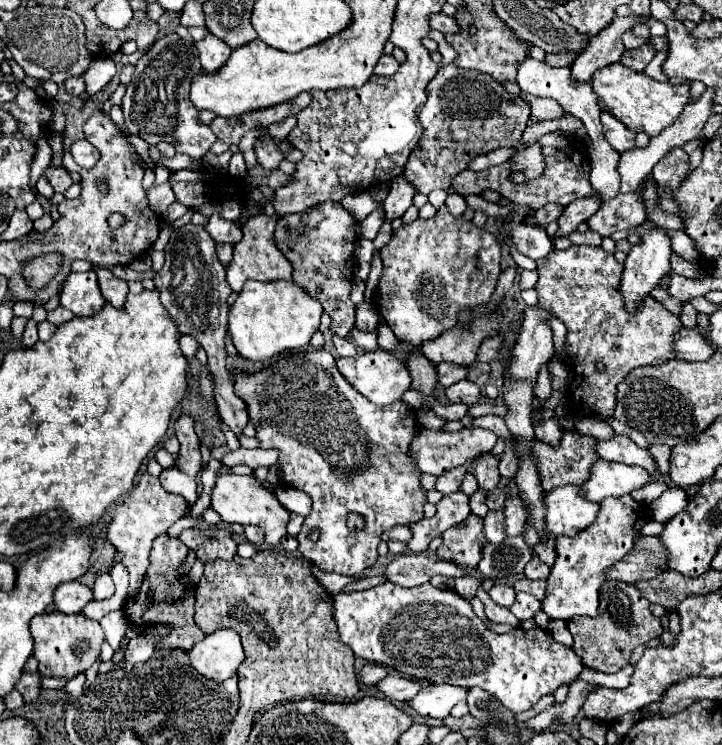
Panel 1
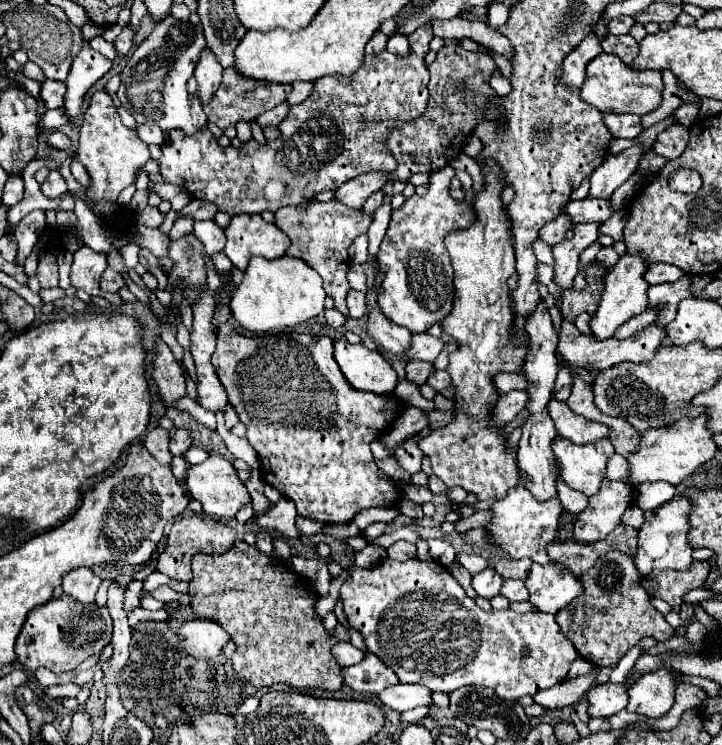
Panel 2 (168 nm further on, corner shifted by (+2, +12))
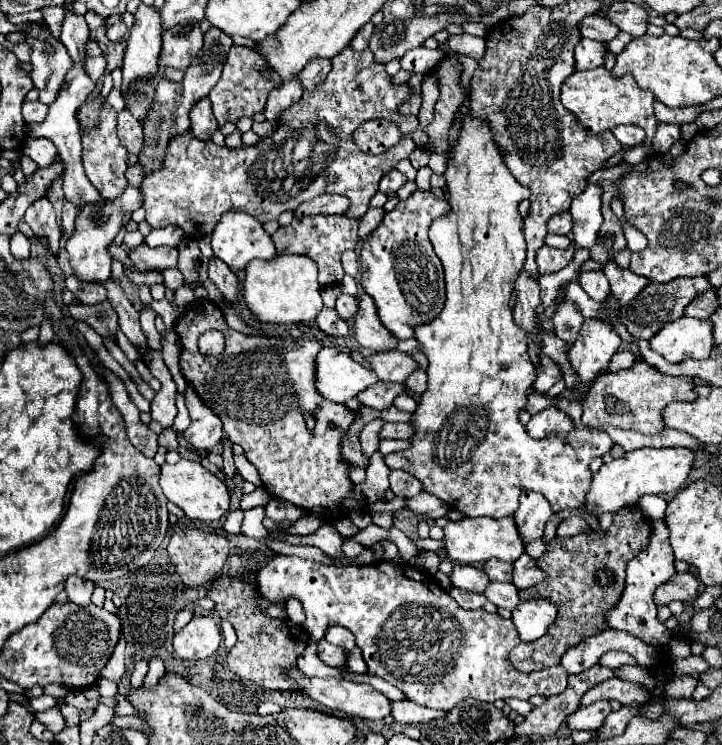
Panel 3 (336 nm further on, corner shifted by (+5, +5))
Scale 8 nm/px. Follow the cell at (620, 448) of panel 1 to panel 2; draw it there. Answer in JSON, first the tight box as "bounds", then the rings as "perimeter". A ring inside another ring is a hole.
{"bounds":[550,400,612,444],"perimeter":[[[550,400],[550,416],[558,428],[558,434],[576,444],[594,444],[602,438],[610,438],[612,432],[606,424],[592,422],[588,418],[574,414],[568,408],[568,404],[558,400]]]}

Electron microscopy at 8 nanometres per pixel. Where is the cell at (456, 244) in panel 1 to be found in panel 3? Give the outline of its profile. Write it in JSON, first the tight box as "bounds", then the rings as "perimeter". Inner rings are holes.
{"bounds":[361,191,449,339],"perimeter":[[[415,191],[409,199],[399,201],[399,205],[391,213],[385,213],[379,227],[375,231],[371,231],[369,237],[363,241],[361,285],[373,297],[377,315],[379,315],[383,327],[397,339],[411,339],[415,325],[431,323],[443,309],[443,303],[445,303],[443,267],[441,267],[439,257],[433,251],[433,245],[429,243],[427,229],[431,225],[431,219],[435,219],[437,215],[443,215],[447,211],[449,211],[449,203],[445,199],[437,199],[431,191]]]}

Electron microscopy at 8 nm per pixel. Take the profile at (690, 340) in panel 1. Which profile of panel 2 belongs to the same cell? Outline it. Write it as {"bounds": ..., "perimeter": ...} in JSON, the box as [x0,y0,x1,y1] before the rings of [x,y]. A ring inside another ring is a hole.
{"bounds":[558,320,666,370],"perimeter":[[[568,320],[562,322],[562,332],[560,332],[560,342],[558,342],[558,354],[560,358],[568,360],[570,364],[576,364],[576,366],[582,366],[582,368],[596,368],[596,370],[606,370],[622,360],[634,360],[634,362],[640,362],[640,358],[644,360],[650,360],[656,350],[662,346],[660,342],[664,340],[664,334],[666,328],[664,326],[658,326],[656,322],[648,324],[644,330],[632,334],[630,338],[626,340],[616,340],[616,338],[608,338],[608,340],[596,340],[592,336],[584,336],[576,330],[576,326]]]}

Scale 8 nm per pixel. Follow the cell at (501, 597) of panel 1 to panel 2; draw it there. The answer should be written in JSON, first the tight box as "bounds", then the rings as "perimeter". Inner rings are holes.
{"bounds":[472,568,504,600],"perimeter":[[[486,568],[472,578],[472,588],[478,592],[478,596],[488,598],[488,600],[500,594],[502,584],[504,584],[504,580],[494,568]]]}

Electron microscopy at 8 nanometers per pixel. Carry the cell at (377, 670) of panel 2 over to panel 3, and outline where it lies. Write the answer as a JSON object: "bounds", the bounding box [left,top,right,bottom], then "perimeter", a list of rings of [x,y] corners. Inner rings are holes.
{"bounds":[297,643,343,679],"perimeter":[[[309,643],[309,647],[299,655],[297,667],[311,677],[339,677],[343,679],[343,673],[335,667],[327,667],[317,655],[315,655],[315,643]]]}

